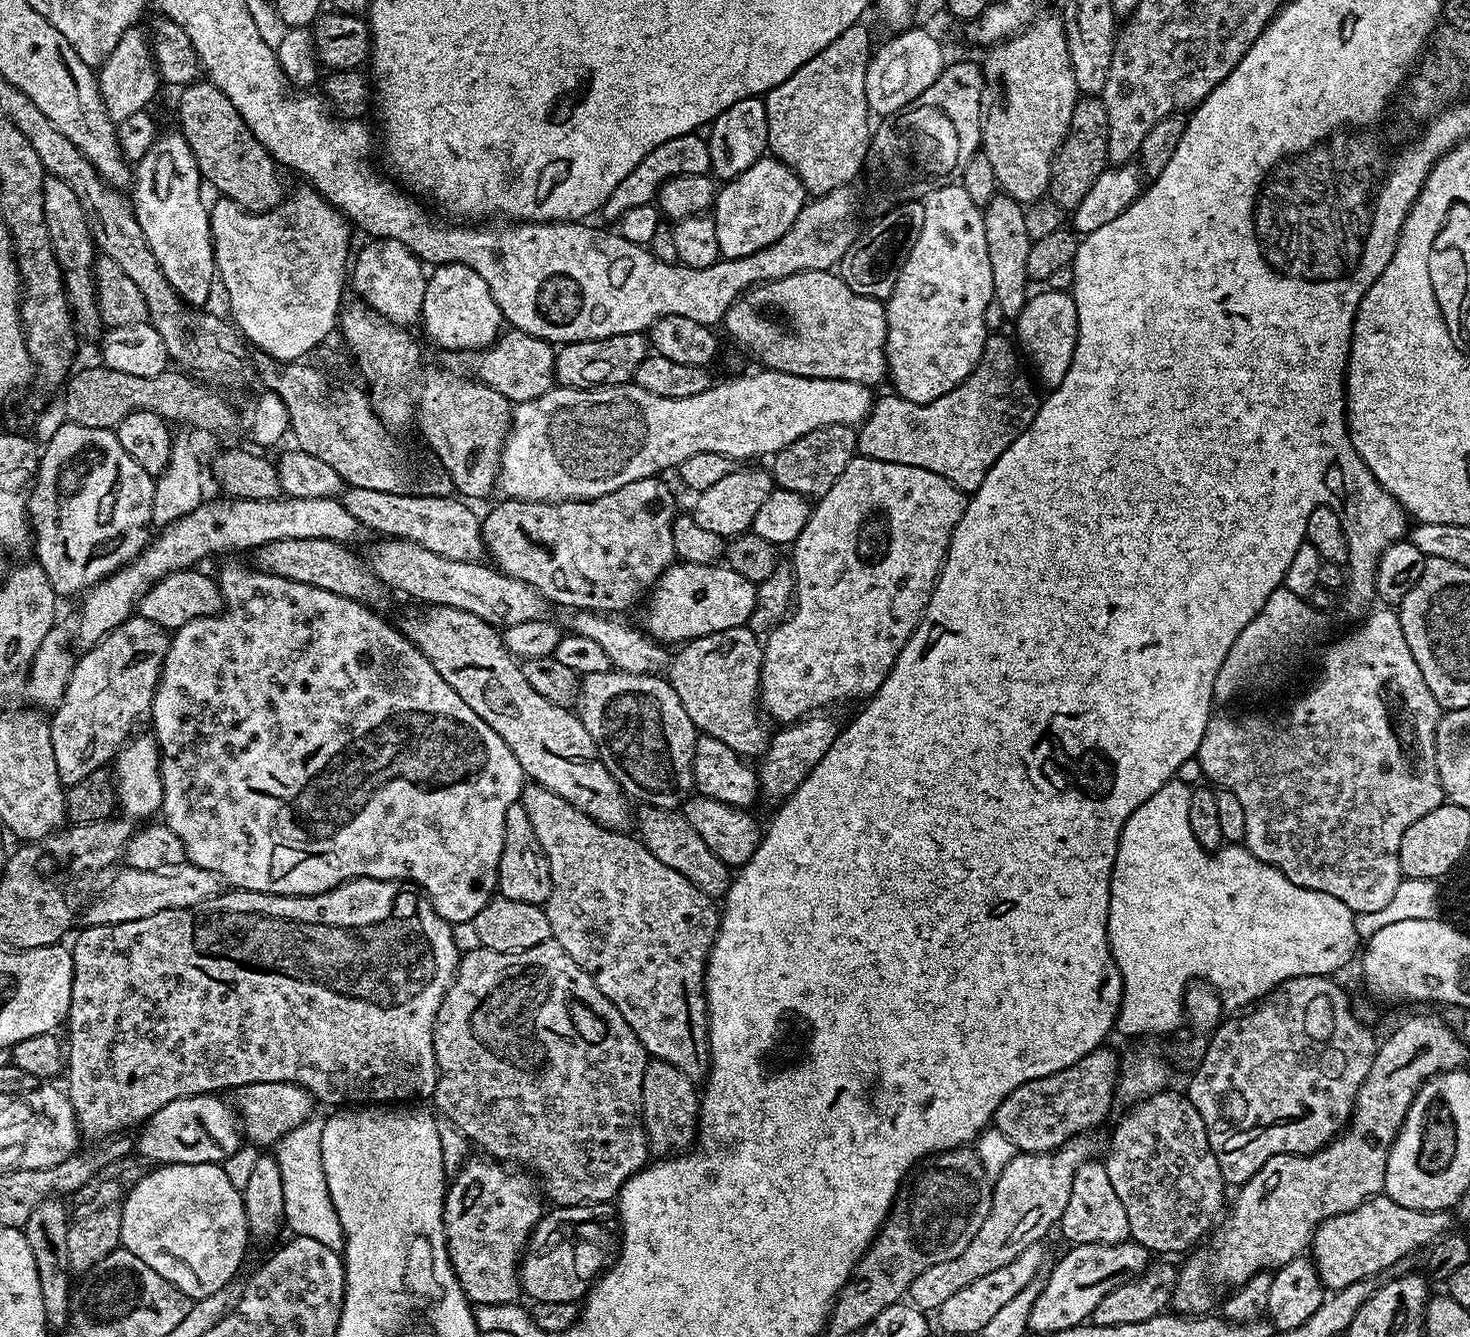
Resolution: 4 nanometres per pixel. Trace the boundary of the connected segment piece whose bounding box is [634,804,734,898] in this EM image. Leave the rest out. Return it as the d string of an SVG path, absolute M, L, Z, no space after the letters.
M640 804L634 812L634 828L638 833L640 843L645 844L658 858L658 862L670 866L670 870L678 870L682 878L689 880L702 894L713 898L723 898L728 894L728 888L731 886L734 876L728 865L706 846L706 842L694 831L694 826L686 821L683 811L675 808L659 808L653 804Z

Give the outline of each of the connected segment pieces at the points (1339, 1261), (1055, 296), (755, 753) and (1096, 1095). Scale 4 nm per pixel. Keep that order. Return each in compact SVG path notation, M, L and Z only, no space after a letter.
M1387 1194L1373 1196L1371 1200L1362 1202L1354 1210L1338 1214L1334 1218L1326 1218L1318 1224L1310 1241L1310 1259L1315 1264L1316 1273L1320 1275L1320 1281L1325 1289L1345 1288L1365 1278L1376 1278L1379 1272L1394 1267L1399 1260L1406 1259L1411 1252L1416 1252L1419 1248L1427 1249L1449 1231L1448 1216L1447 1211L1423 1212L1398 1206L1398 1202L1391 1200Z
M1041 291L1037 296L1036 293L1029 295L1026 306L1016 317L1015 339L1034 376L1036 371L1035 379L1040 379L1045 384L1045 389L1051 390L1059 386L1062 378L1066 378L1066 370L1070 370L1078 338L1078 310L1074 306L1074 298L1067 291Z
M746 626L718 630L687 641L680 650L677 656L675 653L671 657L666 679L674 694L678 694L686 714L690 714L690 722L694 722L697 733L726 742L726 746L742 758L763 756L770 731L760 721L758 711L760 668L764 664L761 637L755 636Z
M1108 1046L1095 1048L1093 1052L1086 1054L1086 1058L1066 1070L1058 1070L1046 1078L1034 1078L1018 1086L1018 1090L1000 1101L994 1117L994 1127L1002 1130L1002 1134L1010 1138L1012 1145L1020 1152L1055 1152L1075 1136L1091 1133L1091 1128L1098 1127L1107 1118L1108 1111L1114 1105L1117 1079L1117 1053L1112 1053Z

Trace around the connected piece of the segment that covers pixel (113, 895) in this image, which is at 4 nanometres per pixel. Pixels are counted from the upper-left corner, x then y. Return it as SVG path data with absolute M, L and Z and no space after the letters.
M187 862L172 871L134 870L127 866L121 869L109 882L108 892L100 895L87 908L85 914L83 912L82 920L84 916L85 925L130 922L139 918L148 918L158 910L189 908L219 895L222 890L222 882L218 876Z

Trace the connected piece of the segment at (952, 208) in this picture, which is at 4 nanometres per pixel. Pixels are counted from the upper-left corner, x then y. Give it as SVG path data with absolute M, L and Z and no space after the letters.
M959 183L942 186L922 200L922 234L898 274L898 282L886 301L888 309L888 376L895 395L915 404L929 404L961 384L976 369L990 331L983 324L986 304L992 298L990 254L986 254L986 226L981 205L975 204Z

